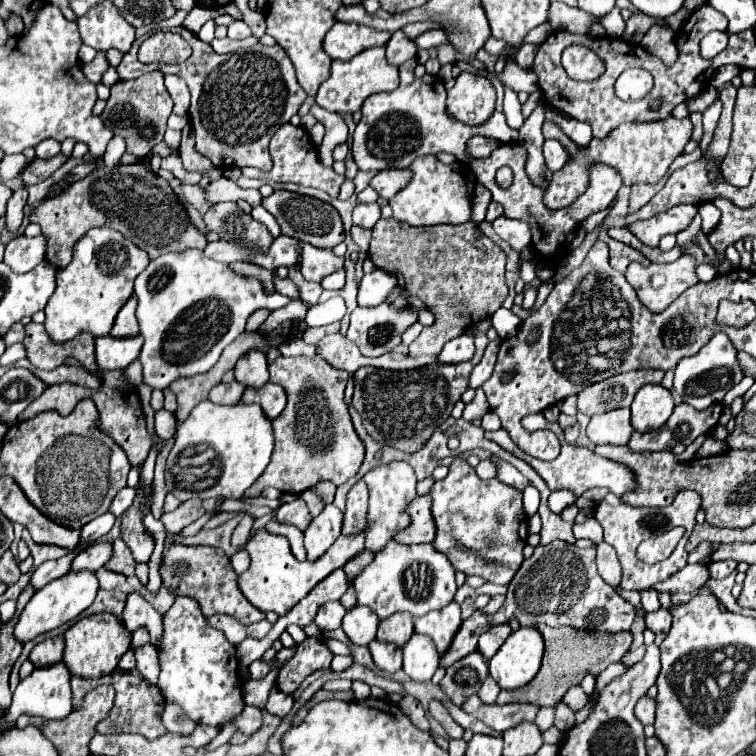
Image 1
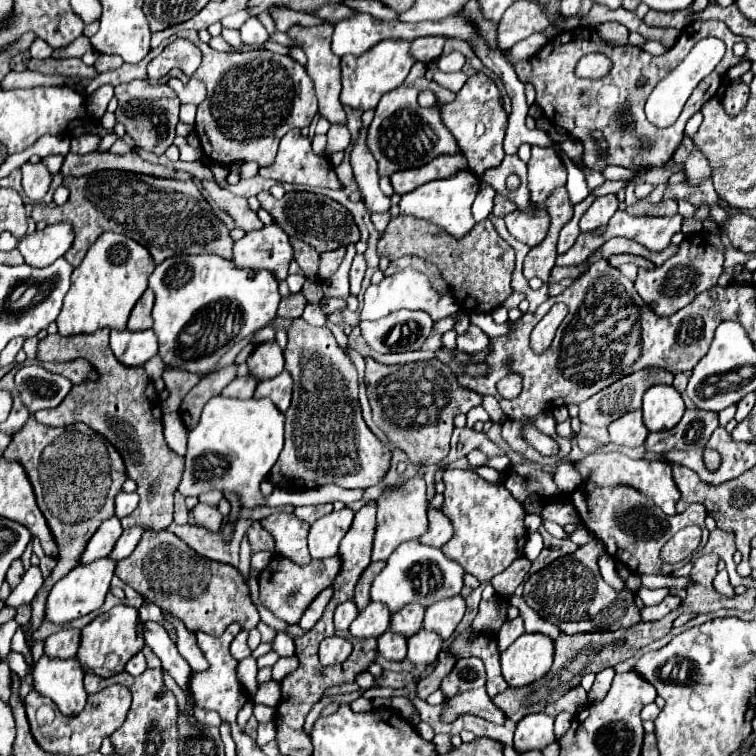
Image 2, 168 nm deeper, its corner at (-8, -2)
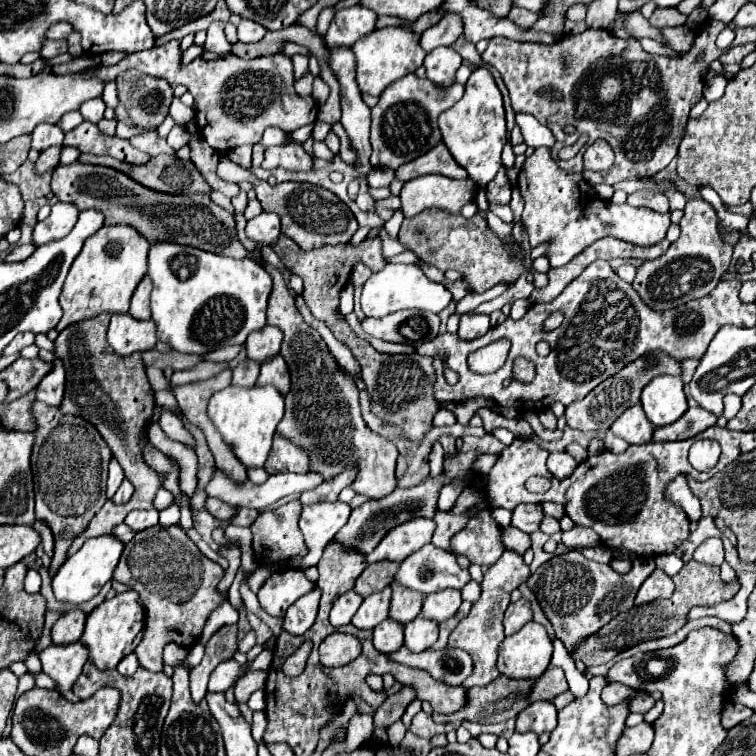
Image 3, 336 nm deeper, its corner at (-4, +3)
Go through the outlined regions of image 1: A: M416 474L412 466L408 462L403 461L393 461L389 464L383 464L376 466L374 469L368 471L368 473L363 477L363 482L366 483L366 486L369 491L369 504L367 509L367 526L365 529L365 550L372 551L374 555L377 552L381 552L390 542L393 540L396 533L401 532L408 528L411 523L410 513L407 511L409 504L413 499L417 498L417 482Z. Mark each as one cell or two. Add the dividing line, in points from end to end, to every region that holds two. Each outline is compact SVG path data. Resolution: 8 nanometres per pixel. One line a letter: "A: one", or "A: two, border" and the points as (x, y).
A: one

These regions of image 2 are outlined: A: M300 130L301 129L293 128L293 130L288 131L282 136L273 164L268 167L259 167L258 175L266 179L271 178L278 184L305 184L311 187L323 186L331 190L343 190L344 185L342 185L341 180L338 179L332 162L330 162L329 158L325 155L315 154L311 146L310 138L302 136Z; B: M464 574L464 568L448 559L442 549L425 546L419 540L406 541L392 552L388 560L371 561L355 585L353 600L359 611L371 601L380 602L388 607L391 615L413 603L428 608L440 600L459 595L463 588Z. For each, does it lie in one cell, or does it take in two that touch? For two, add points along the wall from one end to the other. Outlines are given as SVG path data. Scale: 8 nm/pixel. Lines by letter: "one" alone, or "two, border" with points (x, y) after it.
A: one
B: two, border (385, 561), (383, 568), (370, 584), (369, 596), (371, 600)

